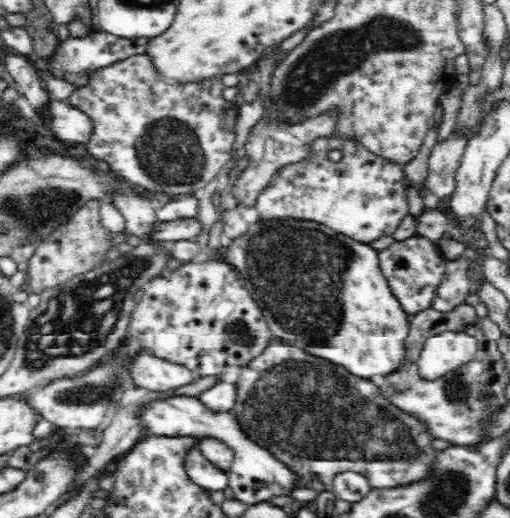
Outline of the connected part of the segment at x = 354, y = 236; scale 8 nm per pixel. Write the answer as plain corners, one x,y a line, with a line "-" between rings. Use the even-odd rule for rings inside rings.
344,136
317,137
311,141
310,155
282,166
278,173
267,183
261,192
255,208
259,213
259,223
268,220
309,220
335,230
335,233
347,236
352,240
371,244
385,236
397,232
403,219
410,214
405,185
404,165
369,152
361,143
-
338,150
341,158
337,161
328,157
328,152

